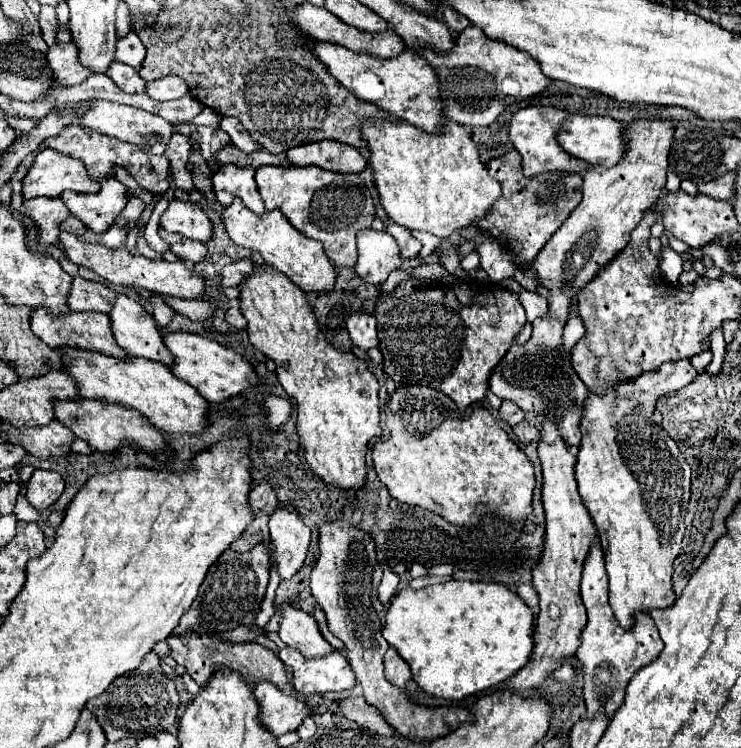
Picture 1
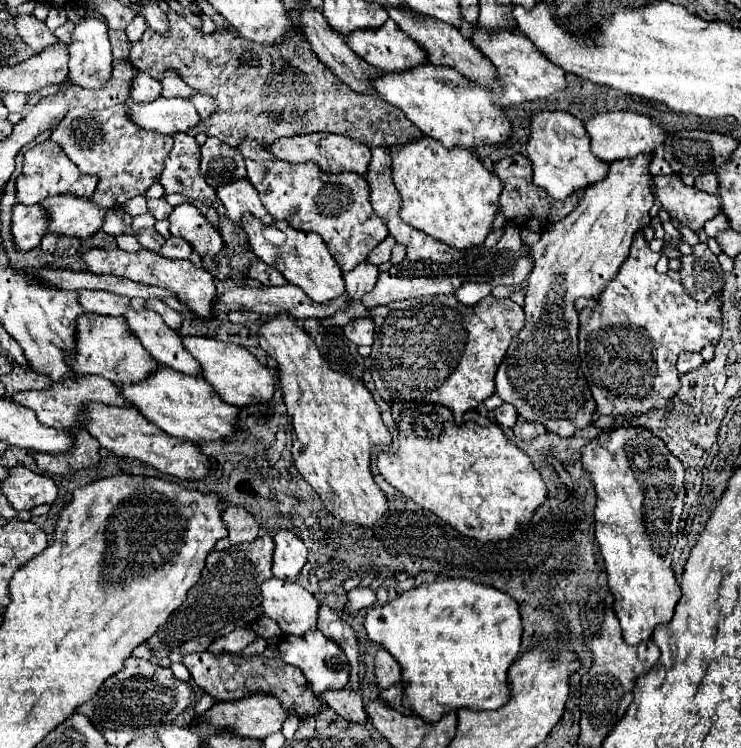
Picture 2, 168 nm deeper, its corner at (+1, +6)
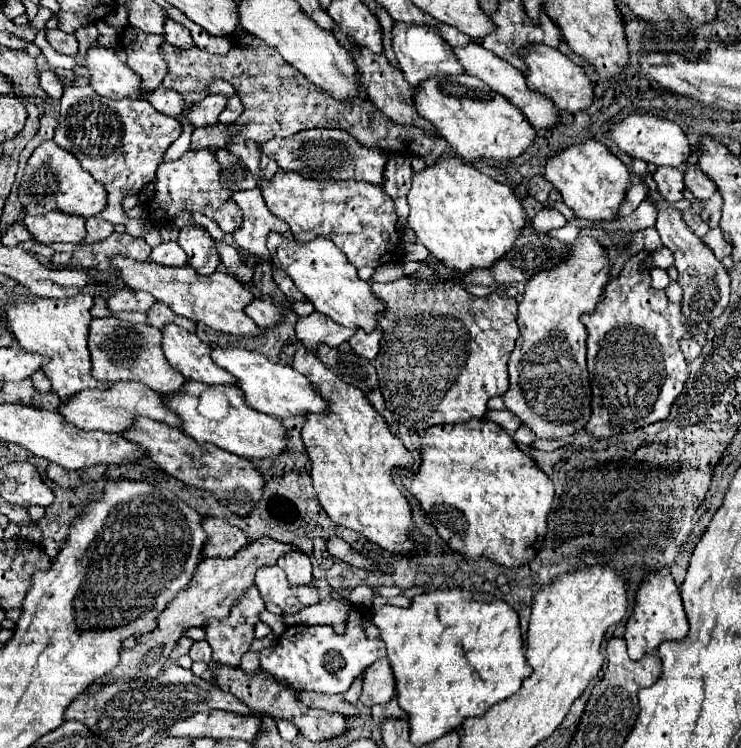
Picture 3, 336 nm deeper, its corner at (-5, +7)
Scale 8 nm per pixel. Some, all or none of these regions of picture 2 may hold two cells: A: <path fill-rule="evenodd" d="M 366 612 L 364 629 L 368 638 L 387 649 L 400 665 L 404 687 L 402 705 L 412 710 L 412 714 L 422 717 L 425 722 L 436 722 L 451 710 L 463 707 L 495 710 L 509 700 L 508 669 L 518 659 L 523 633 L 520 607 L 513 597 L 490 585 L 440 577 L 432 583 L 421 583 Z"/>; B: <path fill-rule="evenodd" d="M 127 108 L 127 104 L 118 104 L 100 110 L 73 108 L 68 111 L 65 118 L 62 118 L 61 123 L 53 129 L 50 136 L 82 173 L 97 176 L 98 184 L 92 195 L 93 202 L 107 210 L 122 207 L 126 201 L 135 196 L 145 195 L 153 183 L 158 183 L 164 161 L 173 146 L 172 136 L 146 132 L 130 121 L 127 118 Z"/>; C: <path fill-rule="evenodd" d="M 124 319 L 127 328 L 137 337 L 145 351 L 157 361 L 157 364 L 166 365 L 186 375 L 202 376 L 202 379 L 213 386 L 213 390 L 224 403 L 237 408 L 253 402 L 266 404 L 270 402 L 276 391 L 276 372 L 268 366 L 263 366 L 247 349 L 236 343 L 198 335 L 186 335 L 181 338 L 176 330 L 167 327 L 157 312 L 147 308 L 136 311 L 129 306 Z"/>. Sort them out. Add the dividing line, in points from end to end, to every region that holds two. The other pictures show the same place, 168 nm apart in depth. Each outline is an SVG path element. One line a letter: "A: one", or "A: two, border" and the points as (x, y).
A: one
B: one
C: two, border (182, 338), (182, 345), (198, 362), (201, 375)

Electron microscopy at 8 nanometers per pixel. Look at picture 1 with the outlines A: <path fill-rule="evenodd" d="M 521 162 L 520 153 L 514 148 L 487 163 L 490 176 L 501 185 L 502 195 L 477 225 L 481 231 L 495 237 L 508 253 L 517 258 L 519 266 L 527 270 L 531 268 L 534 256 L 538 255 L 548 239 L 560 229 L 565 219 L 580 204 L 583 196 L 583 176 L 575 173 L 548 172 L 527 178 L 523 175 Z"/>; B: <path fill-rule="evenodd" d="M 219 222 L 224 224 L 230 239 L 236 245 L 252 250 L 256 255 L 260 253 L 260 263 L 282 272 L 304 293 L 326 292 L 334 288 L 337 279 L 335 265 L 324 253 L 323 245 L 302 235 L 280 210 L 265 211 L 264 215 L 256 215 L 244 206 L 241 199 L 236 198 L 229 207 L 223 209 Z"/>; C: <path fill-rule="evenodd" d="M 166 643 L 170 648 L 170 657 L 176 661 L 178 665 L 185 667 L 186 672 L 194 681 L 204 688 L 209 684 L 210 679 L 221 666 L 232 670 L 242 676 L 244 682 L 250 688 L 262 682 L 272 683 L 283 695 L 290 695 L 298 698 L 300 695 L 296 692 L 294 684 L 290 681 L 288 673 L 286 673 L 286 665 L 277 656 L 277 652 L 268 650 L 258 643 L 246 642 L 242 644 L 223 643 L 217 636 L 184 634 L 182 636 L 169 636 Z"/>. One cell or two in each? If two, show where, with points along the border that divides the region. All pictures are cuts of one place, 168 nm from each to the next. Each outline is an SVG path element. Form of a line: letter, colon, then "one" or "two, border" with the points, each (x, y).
A: one
B: one
C: one

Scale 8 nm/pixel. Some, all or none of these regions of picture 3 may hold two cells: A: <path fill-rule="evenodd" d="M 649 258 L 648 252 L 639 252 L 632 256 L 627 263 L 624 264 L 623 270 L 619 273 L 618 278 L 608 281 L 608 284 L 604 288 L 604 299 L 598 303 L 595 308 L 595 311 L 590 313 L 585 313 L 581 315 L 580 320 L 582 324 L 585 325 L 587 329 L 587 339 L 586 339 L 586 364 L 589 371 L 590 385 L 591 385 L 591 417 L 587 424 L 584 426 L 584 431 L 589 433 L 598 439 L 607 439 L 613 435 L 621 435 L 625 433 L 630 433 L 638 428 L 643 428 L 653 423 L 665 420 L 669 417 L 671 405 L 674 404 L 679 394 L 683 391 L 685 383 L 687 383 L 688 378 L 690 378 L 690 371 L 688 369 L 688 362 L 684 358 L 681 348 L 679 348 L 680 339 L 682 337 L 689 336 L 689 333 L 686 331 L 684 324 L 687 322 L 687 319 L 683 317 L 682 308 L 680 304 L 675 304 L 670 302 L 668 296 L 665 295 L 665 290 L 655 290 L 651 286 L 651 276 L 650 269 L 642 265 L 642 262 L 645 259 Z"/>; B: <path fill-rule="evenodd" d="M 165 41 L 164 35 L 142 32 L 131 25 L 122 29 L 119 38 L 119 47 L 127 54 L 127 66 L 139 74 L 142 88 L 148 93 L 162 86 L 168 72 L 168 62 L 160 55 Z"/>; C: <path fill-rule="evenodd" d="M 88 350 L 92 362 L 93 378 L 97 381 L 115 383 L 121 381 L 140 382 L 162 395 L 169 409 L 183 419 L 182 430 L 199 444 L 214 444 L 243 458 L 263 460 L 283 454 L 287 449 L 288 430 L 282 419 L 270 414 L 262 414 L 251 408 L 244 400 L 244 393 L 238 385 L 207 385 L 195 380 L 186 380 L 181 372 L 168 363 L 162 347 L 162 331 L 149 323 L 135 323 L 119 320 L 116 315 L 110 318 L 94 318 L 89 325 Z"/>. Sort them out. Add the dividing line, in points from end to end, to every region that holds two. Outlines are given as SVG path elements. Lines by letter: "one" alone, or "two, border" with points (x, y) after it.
A: one
B: one
C: two, border (186, 380), (178, 391), (162, 395)

